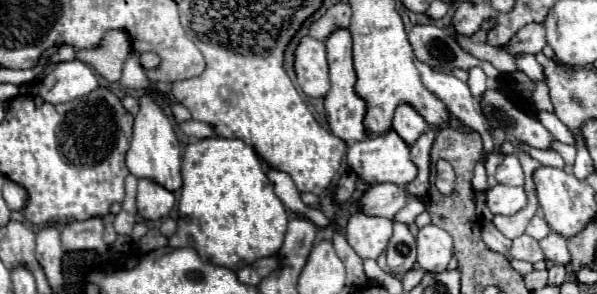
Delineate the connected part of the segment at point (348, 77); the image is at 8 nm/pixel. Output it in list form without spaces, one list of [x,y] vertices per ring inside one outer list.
[[[340,27],[330,33],[330,37],[324,41],[326,45],[326,55],[328,55],[328,67],[330,67],[330,91],[324,97],[324,109],[326,109],[326,119],[328,127],[334,135],[344,139],[346,143],[366,139],[366,129],[364,129],[364,113],[366,113],[366,103],[356,95],[354,91],[354,65],[352,65],[352,37],[350,31]]]

